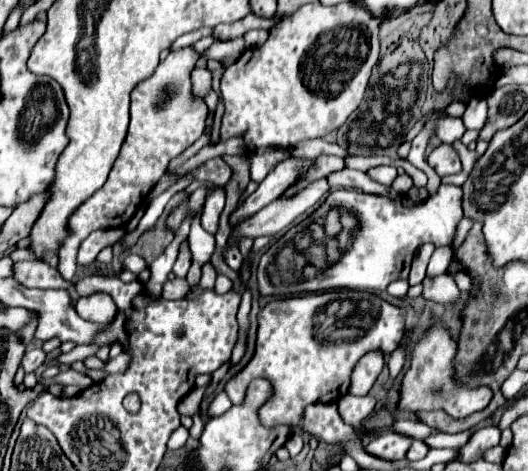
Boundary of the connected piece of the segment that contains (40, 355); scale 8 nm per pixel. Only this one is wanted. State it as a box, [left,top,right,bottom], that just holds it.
[22,347,46,373]

